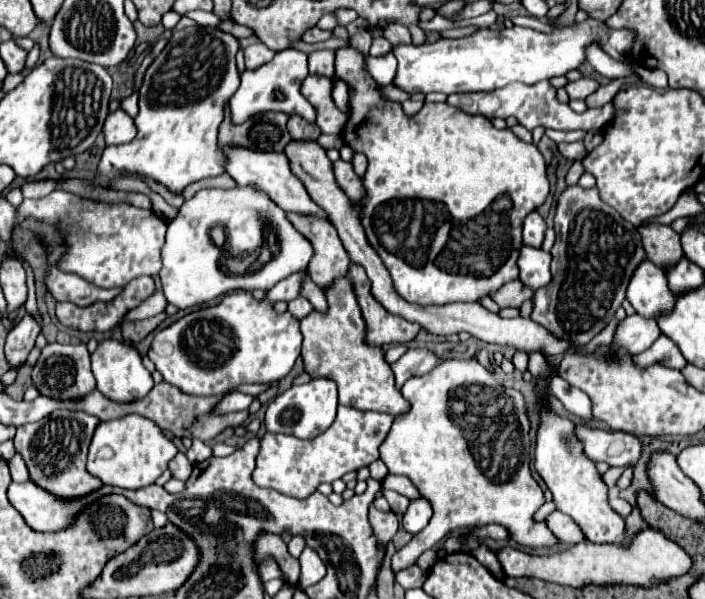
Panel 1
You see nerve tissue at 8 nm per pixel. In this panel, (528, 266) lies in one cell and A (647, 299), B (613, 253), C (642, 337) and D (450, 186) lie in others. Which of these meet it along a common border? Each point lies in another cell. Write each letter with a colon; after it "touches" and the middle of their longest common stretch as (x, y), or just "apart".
A: apart
B: touches (550, 272)
C: apart
D: touches (517, 260)

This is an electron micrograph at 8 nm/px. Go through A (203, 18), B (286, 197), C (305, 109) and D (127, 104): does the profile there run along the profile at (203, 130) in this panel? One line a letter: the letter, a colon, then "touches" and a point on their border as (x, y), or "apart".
A: touches (207, 26)
B: touches (224, 158)
C: touches (236, 89)
D: touches (138, 104)

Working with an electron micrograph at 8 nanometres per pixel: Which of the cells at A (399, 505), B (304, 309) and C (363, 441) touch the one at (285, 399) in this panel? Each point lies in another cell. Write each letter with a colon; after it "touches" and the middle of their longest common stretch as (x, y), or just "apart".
A: apart
B: apart
C: touches (309, 438)

